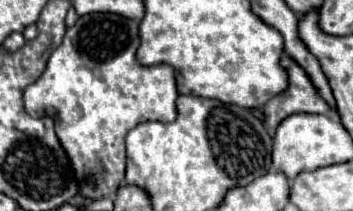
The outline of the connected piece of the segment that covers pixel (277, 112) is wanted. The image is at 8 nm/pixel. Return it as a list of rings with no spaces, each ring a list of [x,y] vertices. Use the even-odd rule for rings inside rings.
[[[282,55],[282,65],[288,71],[290,85],[286,91],[266,103],[266,127],[276,127],[292,113],[330,113],[330,105],[318,95],[318,89],[310,83],[306,71],[302,71],[302,67],[298,67],[298,63],[294,63],[294,59],[290,59],[288,55]]]

